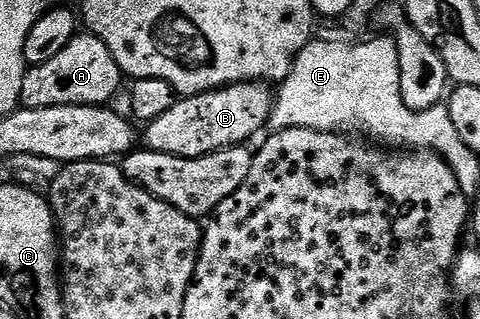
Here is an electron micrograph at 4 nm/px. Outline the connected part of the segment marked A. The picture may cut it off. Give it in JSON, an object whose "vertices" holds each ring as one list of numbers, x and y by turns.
{"vertices":[[79,33,74,40,52,61,44,61,31,66,24,77,22,86,22,107,100,107,109,104,110,98,122,87,124,76,120,65,108,53,108,45,100,37,89,33]]}

